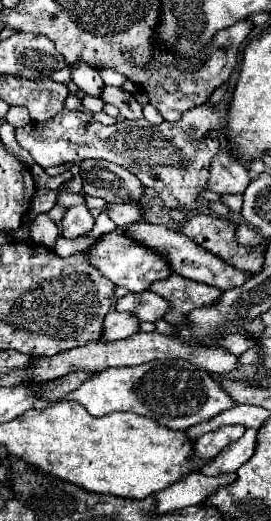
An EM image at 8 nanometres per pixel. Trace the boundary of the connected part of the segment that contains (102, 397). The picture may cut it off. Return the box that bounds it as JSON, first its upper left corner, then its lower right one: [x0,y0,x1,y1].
[67,361,235,429]

